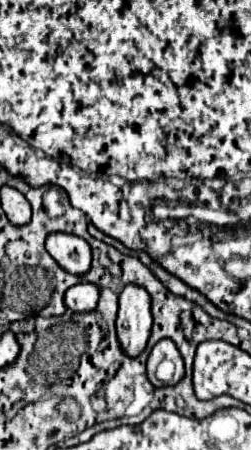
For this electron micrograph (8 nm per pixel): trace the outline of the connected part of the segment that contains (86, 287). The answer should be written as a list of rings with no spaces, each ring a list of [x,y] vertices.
[[[79,283],[67,289],[65,293],[65,307],[73,313],[89,313],[97,305],[97,287],[91,283]]]

